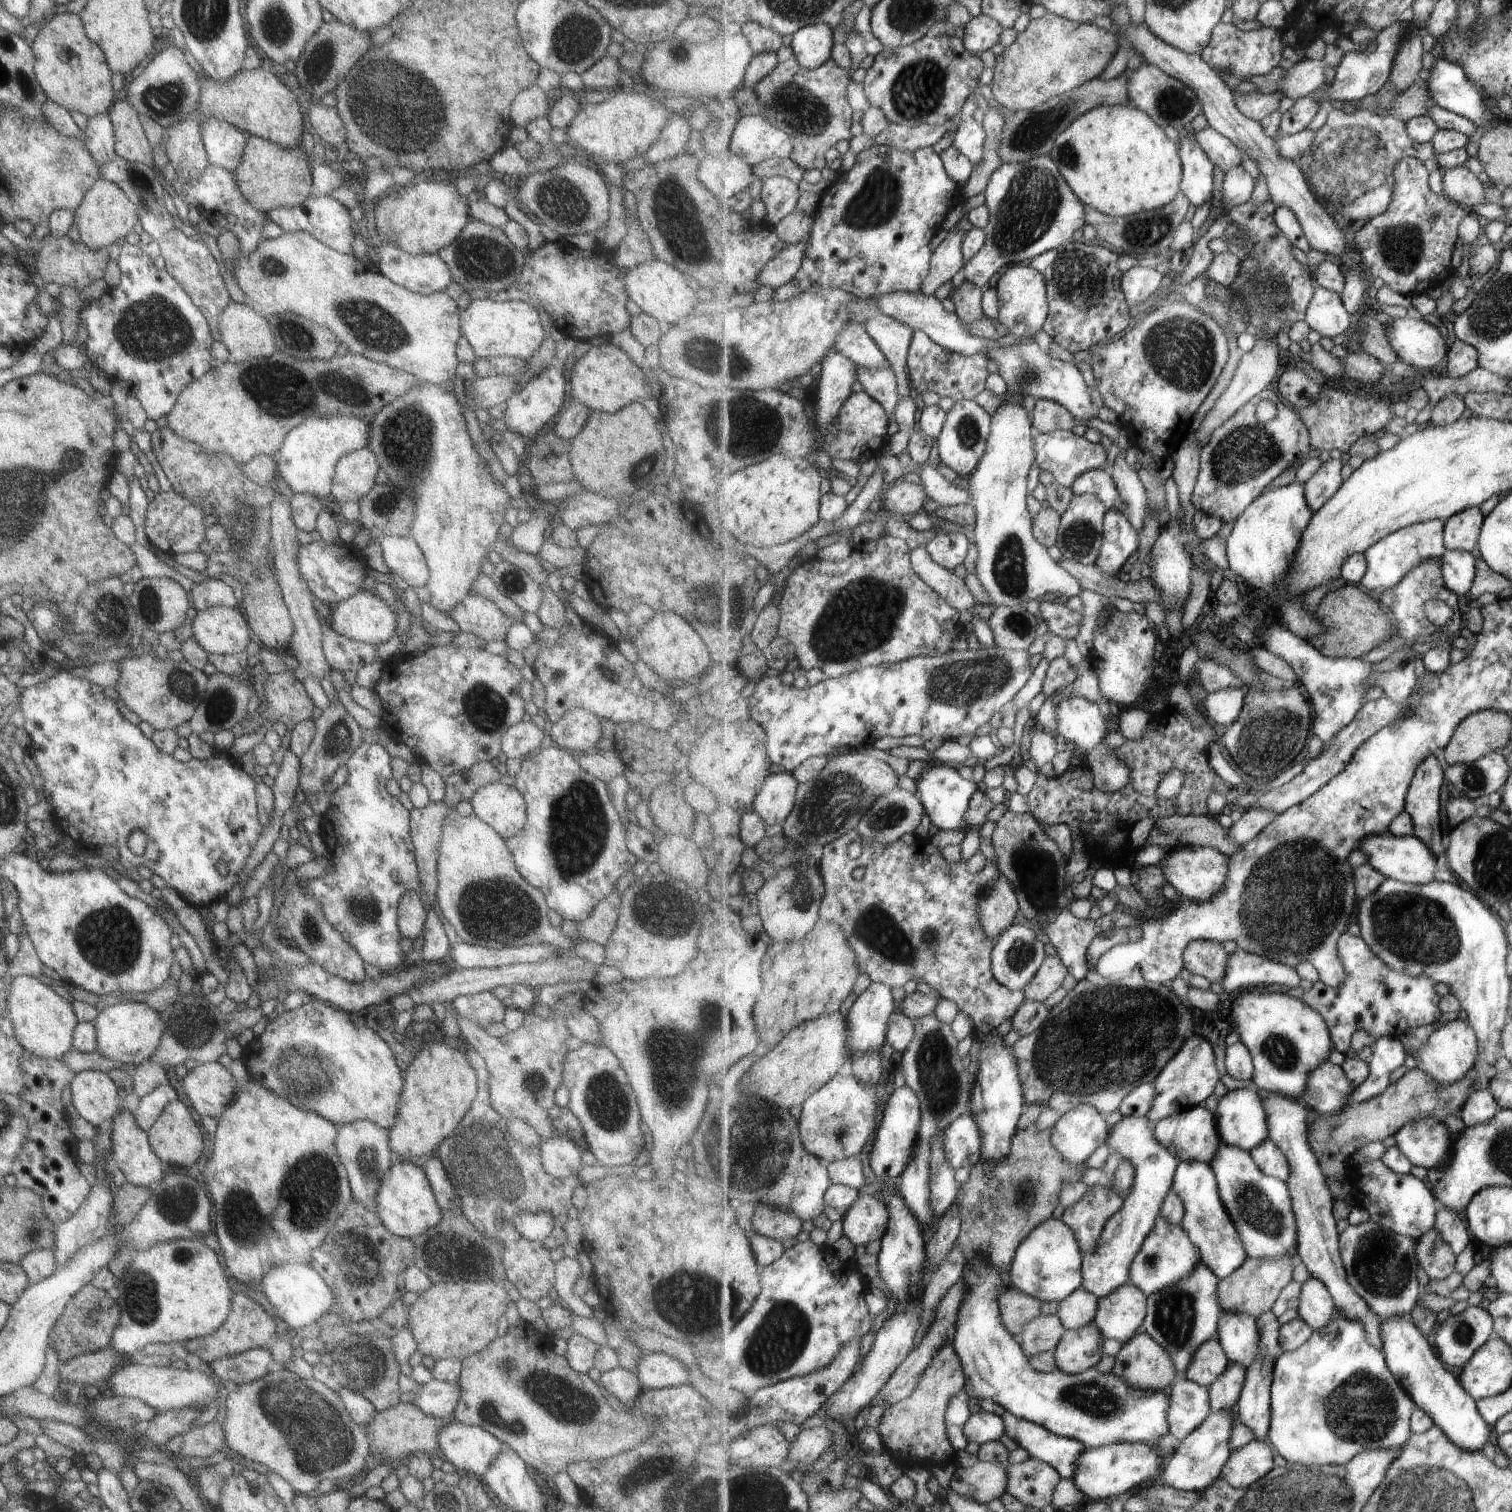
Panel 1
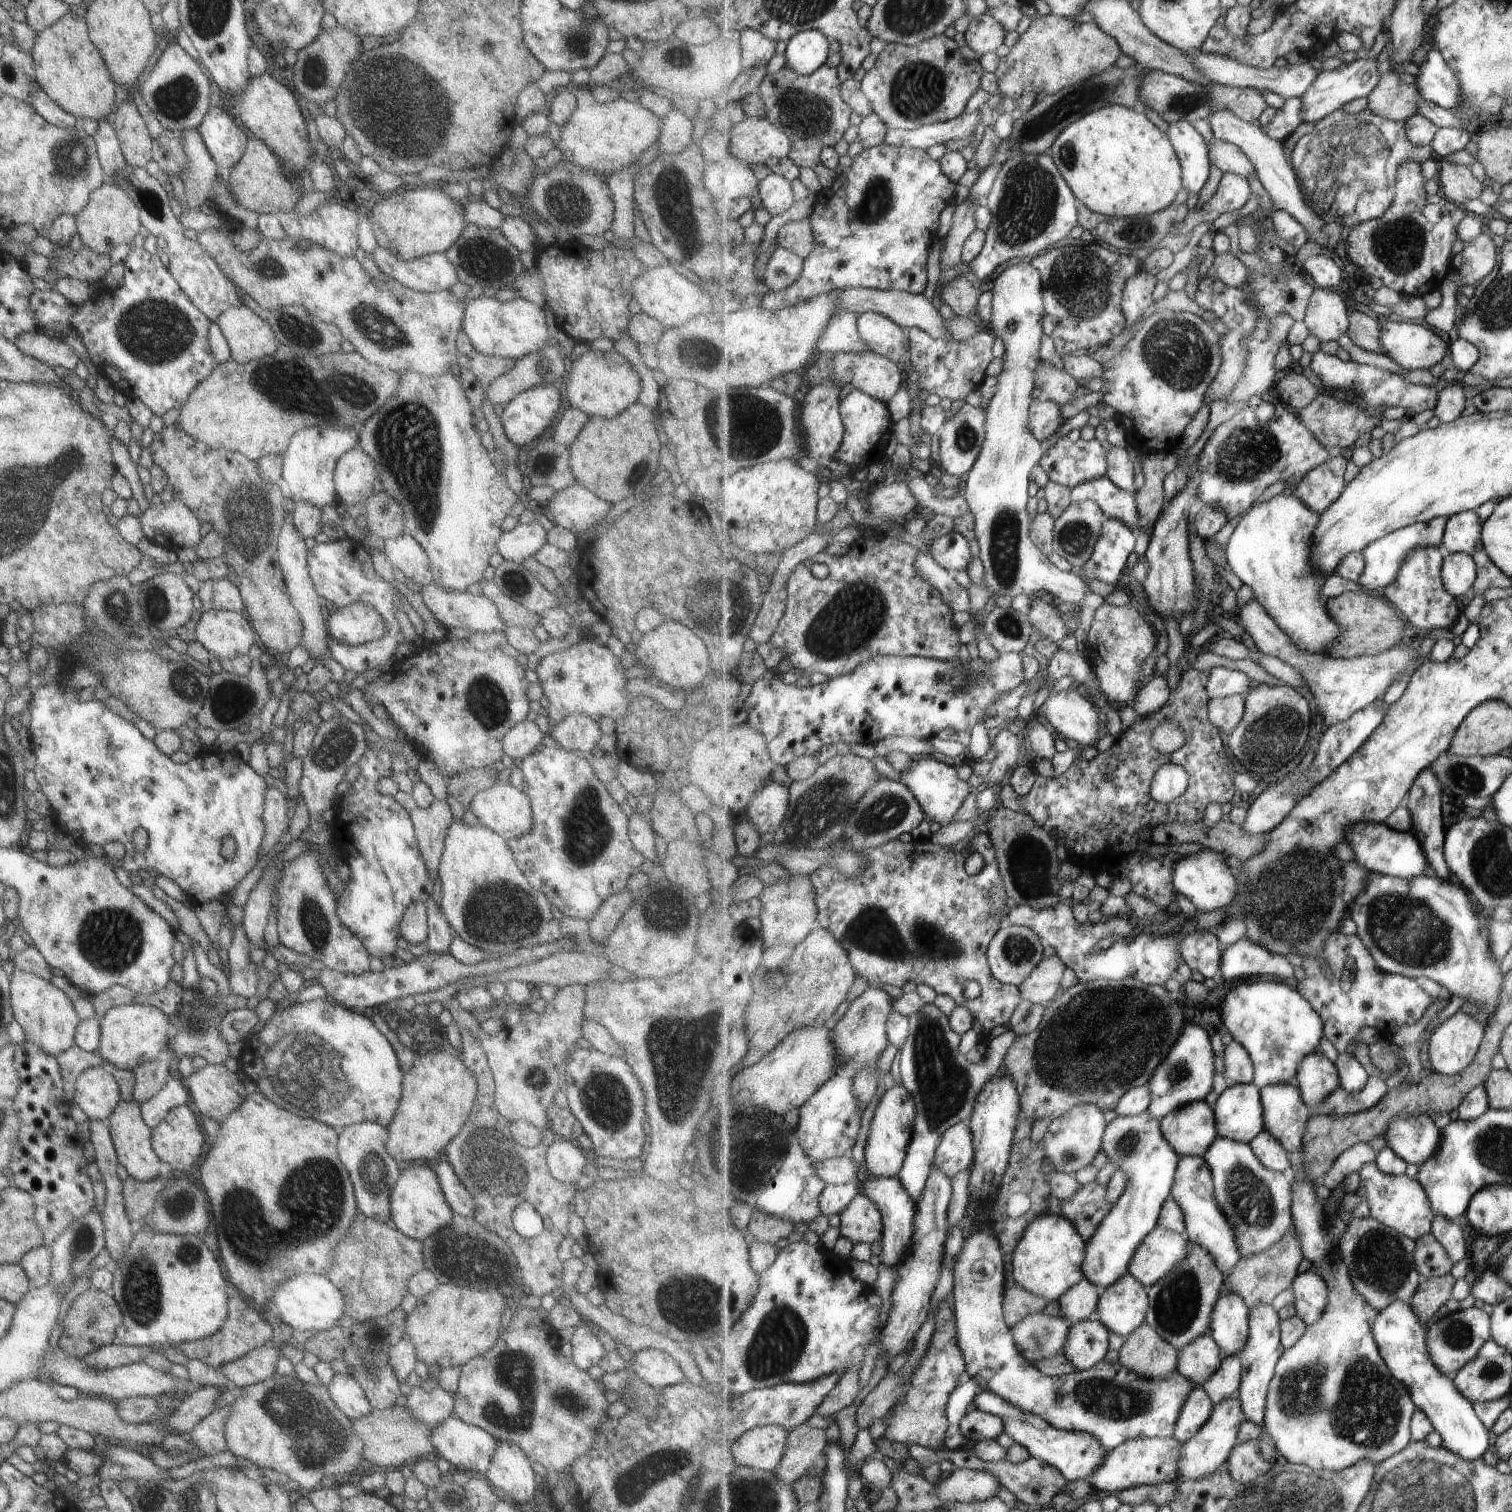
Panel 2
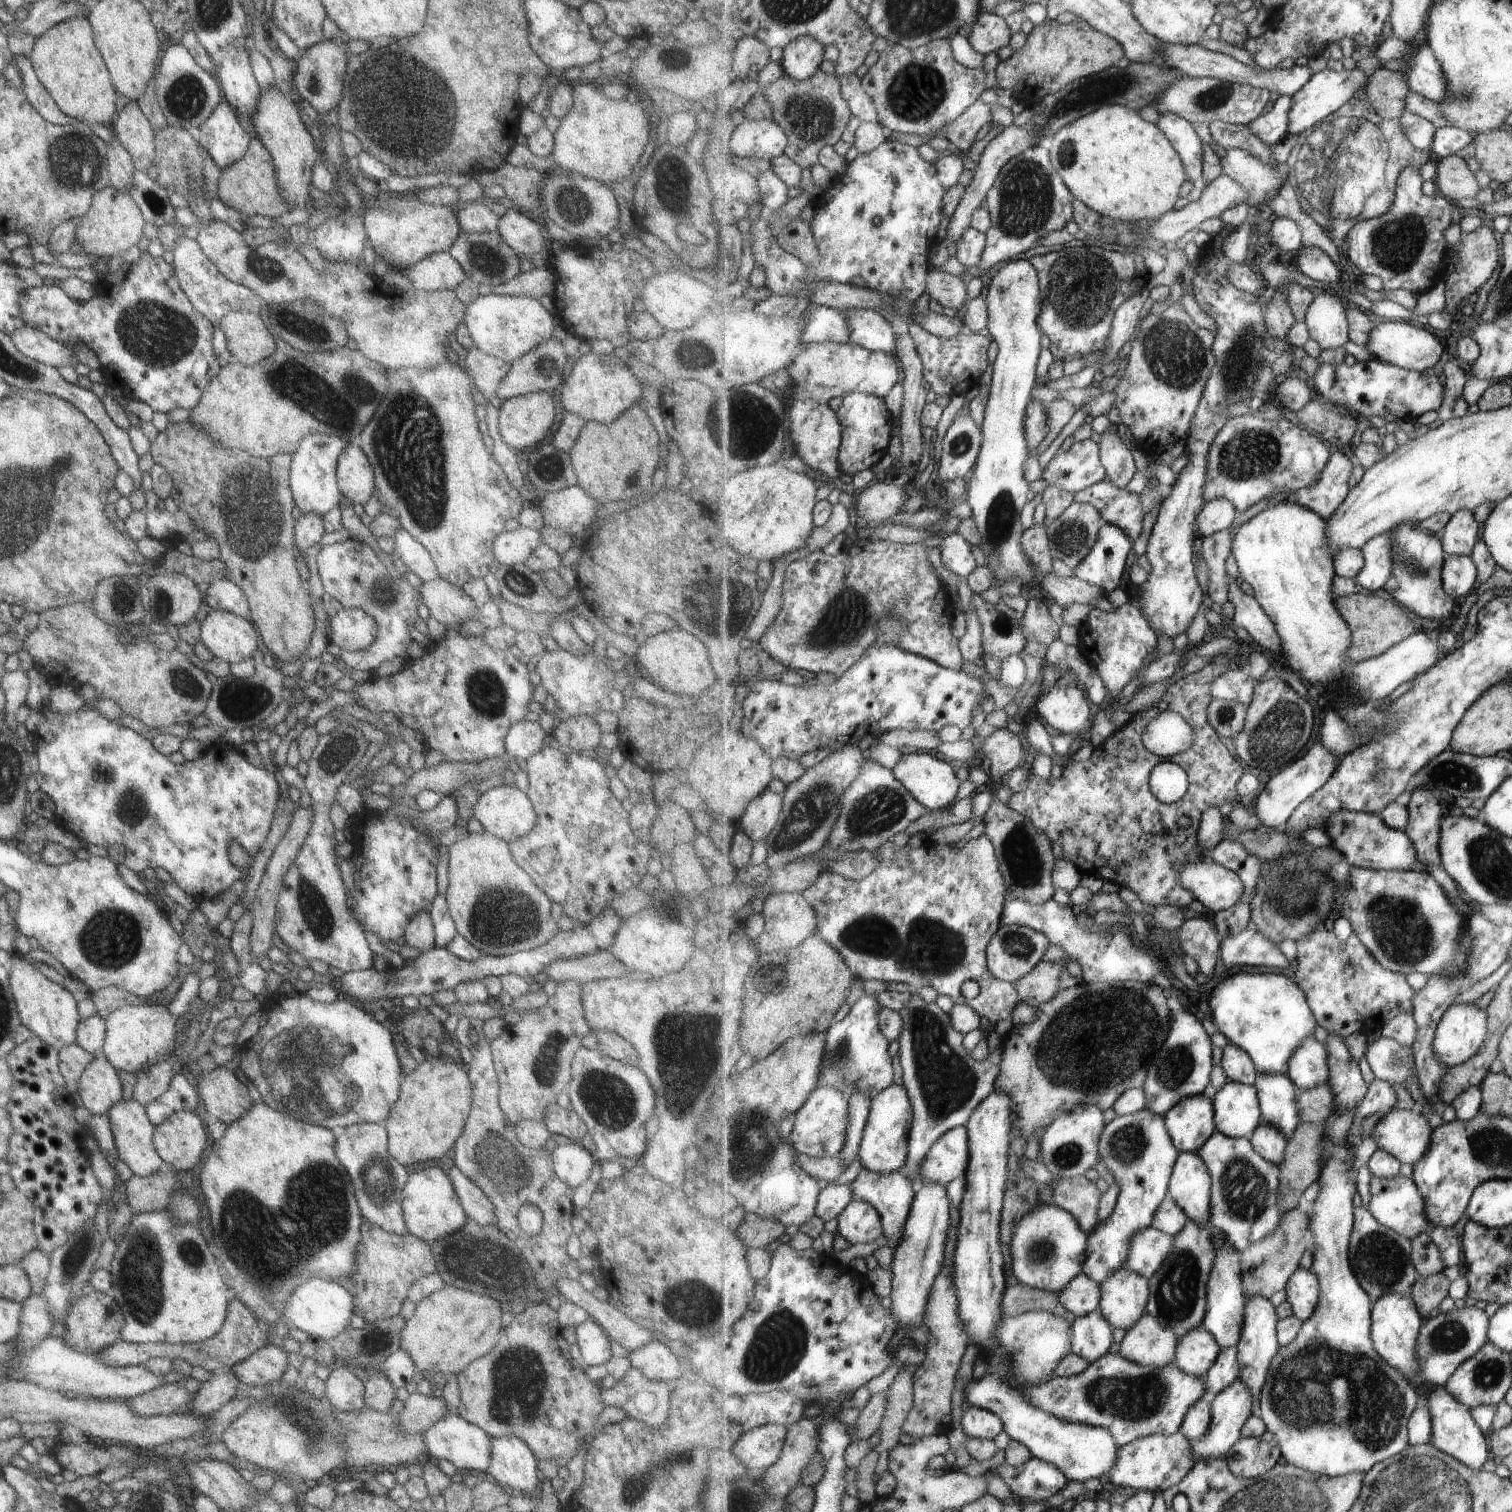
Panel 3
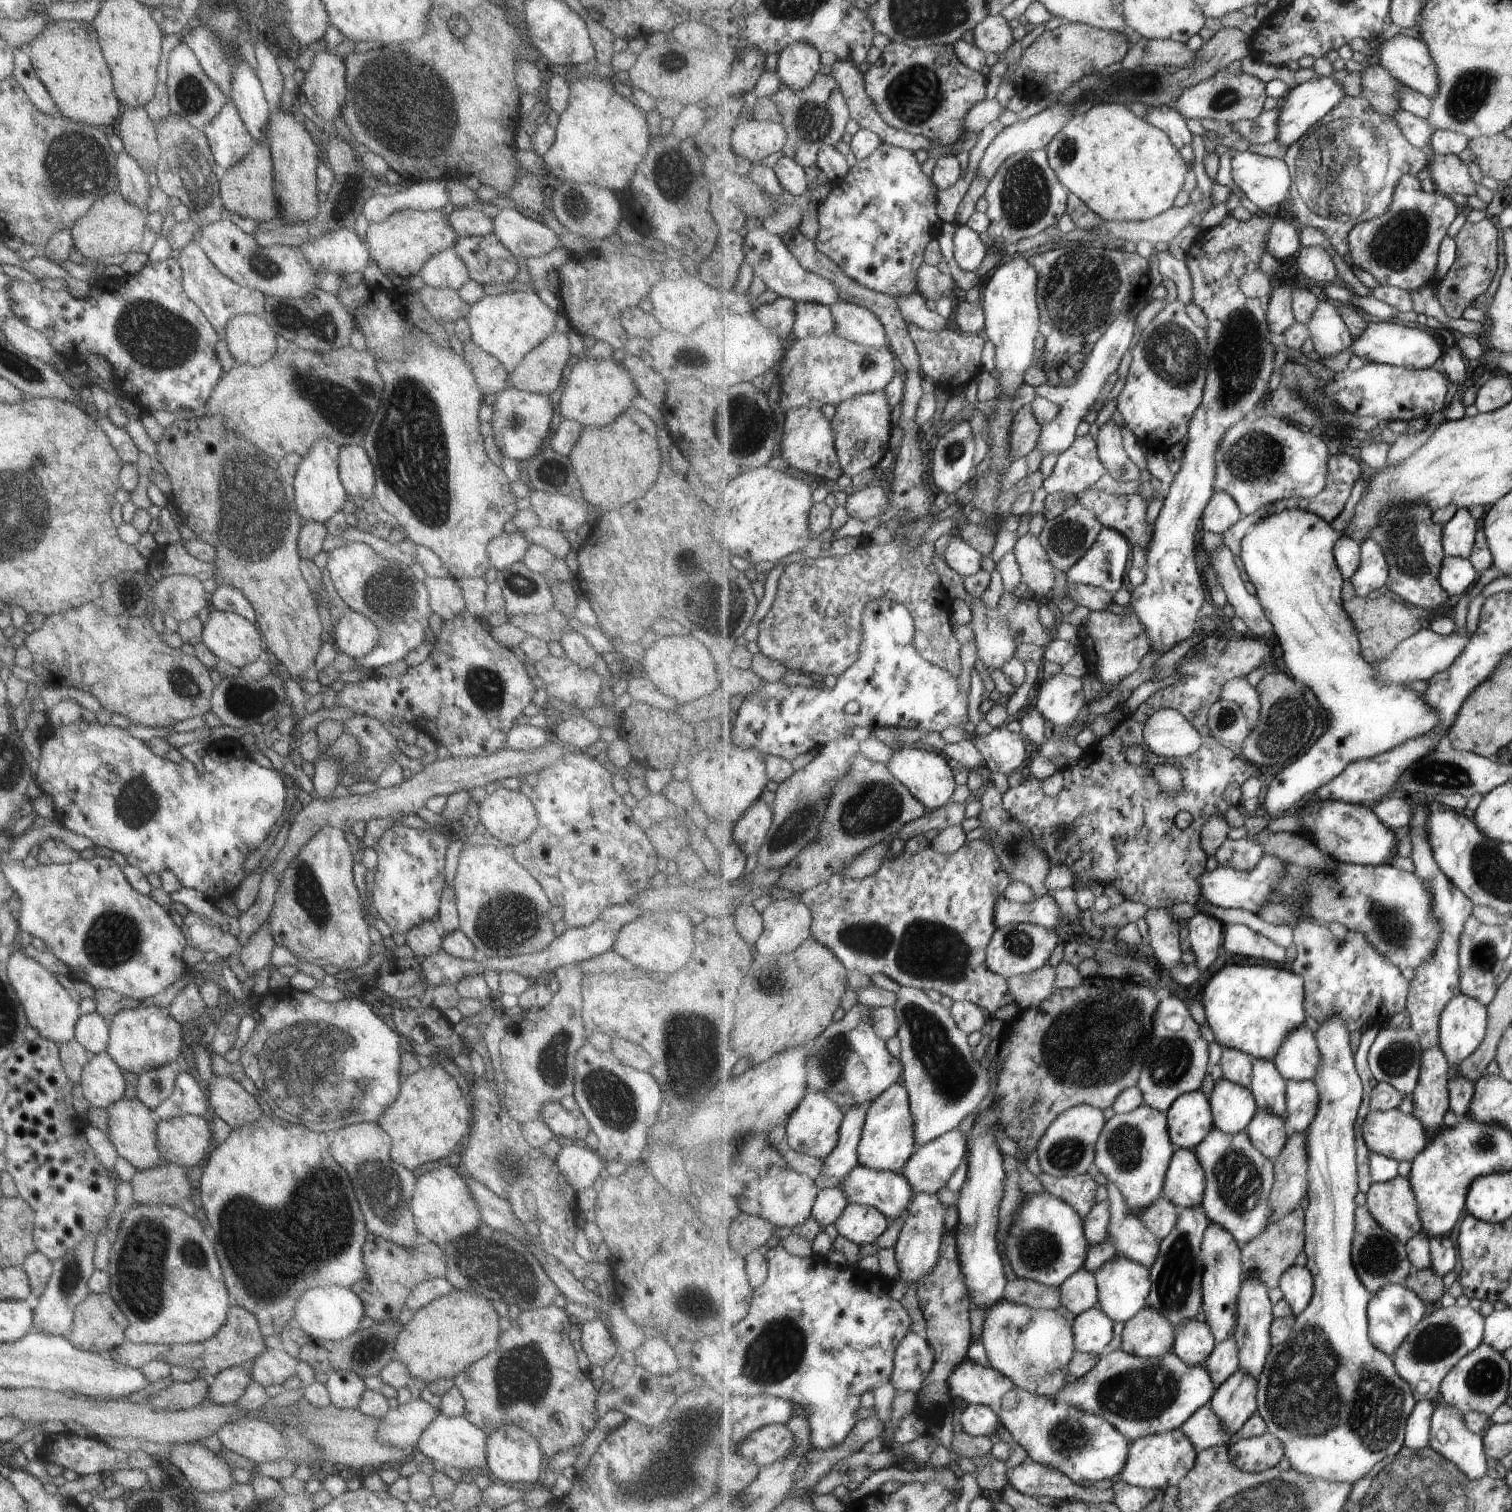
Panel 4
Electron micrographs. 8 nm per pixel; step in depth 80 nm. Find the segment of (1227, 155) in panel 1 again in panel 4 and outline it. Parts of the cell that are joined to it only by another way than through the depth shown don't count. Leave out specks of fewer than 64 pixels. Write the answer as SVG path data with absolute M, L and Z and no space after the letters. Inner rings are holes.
M1237 150L1232 159L1234 183L1261 212L1276 210L1283 200L1289 200L1287 192L1292 187L1289 165L1281 157L1265 157L1247 150Z

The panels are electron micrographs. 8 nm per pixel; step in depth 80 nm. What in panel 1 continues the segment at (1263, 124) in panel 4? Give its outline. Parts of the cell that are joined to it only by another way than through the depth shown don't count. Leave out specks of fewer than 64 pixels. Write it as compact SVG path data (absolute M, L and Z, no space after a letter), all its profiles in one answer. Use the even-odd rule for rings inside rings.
M1312 96L1297 99L1289 110L1281 114L1280 125L1275 136L1294 135L1304 131L1309 126L1309 122L1313 122L1319 110L1321 104Z

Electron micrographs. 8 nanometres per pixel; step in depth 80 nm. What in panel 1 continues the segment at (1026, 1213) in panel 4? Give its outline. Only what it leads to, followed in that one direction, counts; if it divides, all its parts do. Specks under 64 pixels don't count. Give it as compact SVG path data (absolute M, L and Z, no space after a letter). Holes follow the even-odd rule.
M1050 1218L1036 1226L1016 1250L1009 1273L1011 1286L1043 1302L1060 1303L1084 1286L1084 1253L1076 1232L1062 1218Z

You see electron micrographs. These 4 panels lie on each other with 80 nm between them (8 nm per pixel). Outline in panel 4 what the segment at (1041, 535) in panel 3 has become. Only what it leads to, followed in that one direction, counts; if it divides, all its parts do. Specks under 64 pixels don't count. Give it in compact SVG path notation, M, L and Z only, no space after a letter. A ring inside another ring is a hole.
M1027 532L1015 542L1013 550L1022 572L1022 583L1045 600L1055 586L1057 570L1040 537Z

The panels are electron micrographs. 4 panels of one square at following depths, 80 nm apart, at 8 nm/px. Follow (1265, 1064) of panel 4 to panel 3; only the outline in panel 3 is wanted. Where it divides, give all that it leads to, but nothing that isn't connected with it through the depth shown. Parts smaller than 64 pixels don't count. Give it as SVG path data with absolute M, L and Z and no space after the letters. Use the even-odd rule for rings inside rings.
M1258 1073L1254 1085L1258 1088L1258 1099L1265 1122L1276 1126L1291 1140L1302 1122L1297 1108L1298 1086L1281 1073Z

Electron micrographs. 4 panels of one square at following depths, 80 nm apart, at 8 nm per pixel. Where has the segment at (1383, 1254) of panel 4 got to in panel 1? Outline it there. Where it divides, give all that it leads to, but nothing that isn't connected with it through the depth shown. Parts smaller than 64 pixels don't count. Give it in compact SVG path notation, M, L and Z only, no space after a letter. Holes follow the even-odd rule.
M1371 1220L1349 1225L1340 1233L1341 1256L1350 1283L1383 1321L1394 1316L1411 1319L1413 1310L1419 1304L1421 1290L1417 1276L1420 1267L1417 1245L1414 1238L1386 1229Z

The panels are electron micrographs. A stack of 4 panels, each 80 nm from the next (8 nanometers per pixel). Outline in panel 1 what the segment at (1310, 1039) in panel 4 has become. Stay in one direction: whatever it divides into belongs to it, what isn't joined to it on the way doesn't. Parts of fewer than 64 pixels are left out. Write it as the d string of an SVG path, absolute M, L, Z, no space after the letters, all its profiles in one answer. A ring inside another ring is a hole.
M1325 1061L1311 1071L1302 1101L1308 1108L1314 1109L1317 1115L1330 1115L1351 1106L1348 1100L1356 1088L1357 1086L1349 1080L1341 1065Z

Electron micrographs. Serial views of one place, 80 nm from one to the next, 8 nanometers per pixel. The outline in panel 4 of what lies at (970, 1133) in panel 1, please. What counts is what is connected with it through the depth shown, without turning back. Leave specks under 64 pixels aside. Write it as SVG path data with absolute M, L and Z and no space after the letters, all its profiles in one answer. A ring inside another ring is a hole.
M953 1129L916 1150L916 1154L905 1164L903 1170L898 1173L903 1174L909 1180L909 1184L915 1190L915 1195L921 1194L921 1192L936 1194L941 1188L947 1187L949 1180L956 1175L957 1170L961 1168L961 1164L968 1158L969 1148L968 1143L965 1142L965 1135L965 1133Z

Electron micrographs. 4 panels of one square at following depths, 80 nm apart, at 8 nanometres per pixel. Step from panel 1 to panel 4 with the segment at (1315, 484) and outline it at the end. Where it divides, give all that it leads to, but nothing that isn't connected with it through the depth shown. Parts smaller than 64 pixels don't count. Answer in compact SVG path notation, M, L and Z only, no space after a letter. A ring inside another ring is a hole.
M1336 454L1333 455L1328 462L1329 474L1328 474L1328 487L1325 488L1323 492L1320 492L1317 496L1313 498L1293 498L1293 499L1283 499L1276 502L1274 505L1268 508L1266 514L1261 517L1265 518L1267 515L1273 513L1283 512L1285 509L1303 509L1312 513L1317 513L1317 516L1323 517L1326 521L1330 523L1345 510L1345 504L1349 502L1351 498L1351 492L1355 488L1355 484L1361 480L1363 476L1363 468L1361 464L1357 462L1357 458L1353 459L1349 454Z

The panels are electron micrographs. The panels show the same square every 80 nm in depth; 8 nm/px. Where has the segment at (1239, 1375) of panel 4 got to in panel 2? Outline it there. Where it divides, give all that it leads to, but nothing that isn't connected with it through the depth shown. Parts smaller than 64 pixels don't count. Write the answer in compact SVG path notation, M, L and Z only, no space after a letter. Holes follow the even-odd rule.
M1239 1394L1230 1396L1218 1405L1214 1405L1212 1415L1205 1426L1183 1445L1179 1463L1180 1481L1204 1479L1209 1474L1216 1473L1226 1464L1233 1447L1240 1442L1238 1432L1240 1426L1246 1421L1243 1407Z

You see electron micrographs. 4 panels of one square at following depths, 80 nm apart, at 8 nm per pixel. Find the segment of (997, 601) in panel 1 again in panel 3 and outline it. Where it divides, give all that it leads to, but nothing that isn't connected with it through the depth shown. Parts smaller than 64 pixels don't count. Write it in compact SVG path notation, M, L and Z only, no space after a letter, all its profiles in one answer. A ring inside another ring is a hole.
M1018 258L1011 260L1004 267L993 274L991 283L988 285L986 294L988 304L988 334L998 344L998 354L993 363L992 381L985 409L985 417L982 424L982 449L980 458L977 459L976 467L972 470L966 480L966 493L964 498L970 505L973 518L981 531L984 544L981 546L986 558L987 566L995 576L994 586L1000 586L1009 577L1021 577L1024 584L1036 584L1045 588L1052 598L1059 604L1070 606L1077 604L1093 604L1097 598L1106 597L1107 592L1104 588L1089 584L1077 577L1061 577L1054 573L1041 573L1034 568L1025 554L1022 547L1021 537L1024 534L1021 526L1021 510L1027 504L1027 494L1029 494L1029 481L1025 480L1025 462L1031 457L1036 457L1024 431L1026 410L1031 399L1031 390L1037 384L1037 364L1041 356L1041 338L1043 330L1040 327L1040 314L1043 310L1043 301L1040 285L1040 273L1031 264L1028 258L1024 260Z

